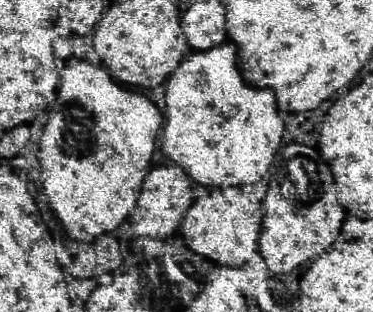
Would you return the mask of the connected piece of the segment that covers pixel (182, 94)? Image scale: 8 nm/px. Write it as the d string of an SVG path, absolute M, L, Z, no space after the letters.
M230 39L206 53L190 51L182 65L167 79L165 89L165 124L161 150L178 163L185 174L203 186L245 186L260 180L274 160L280 137L282 121L270 89L248 87L237 67L237 49Z

